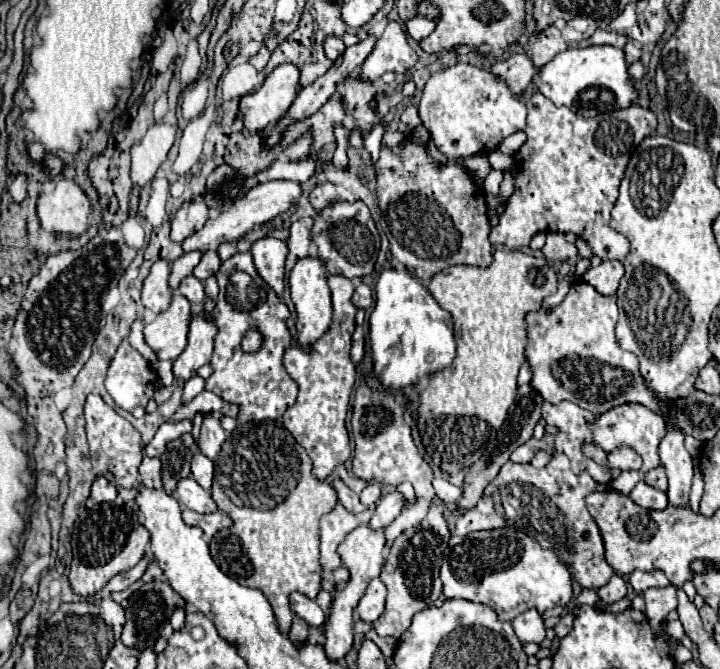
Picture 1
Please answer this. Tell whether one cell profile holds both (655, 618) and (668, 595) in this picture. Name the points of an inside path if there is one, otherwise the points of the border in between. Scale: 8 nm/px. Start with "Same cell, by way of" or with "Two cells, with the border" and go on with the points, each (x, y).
Same cell, by way of (658, 606)

